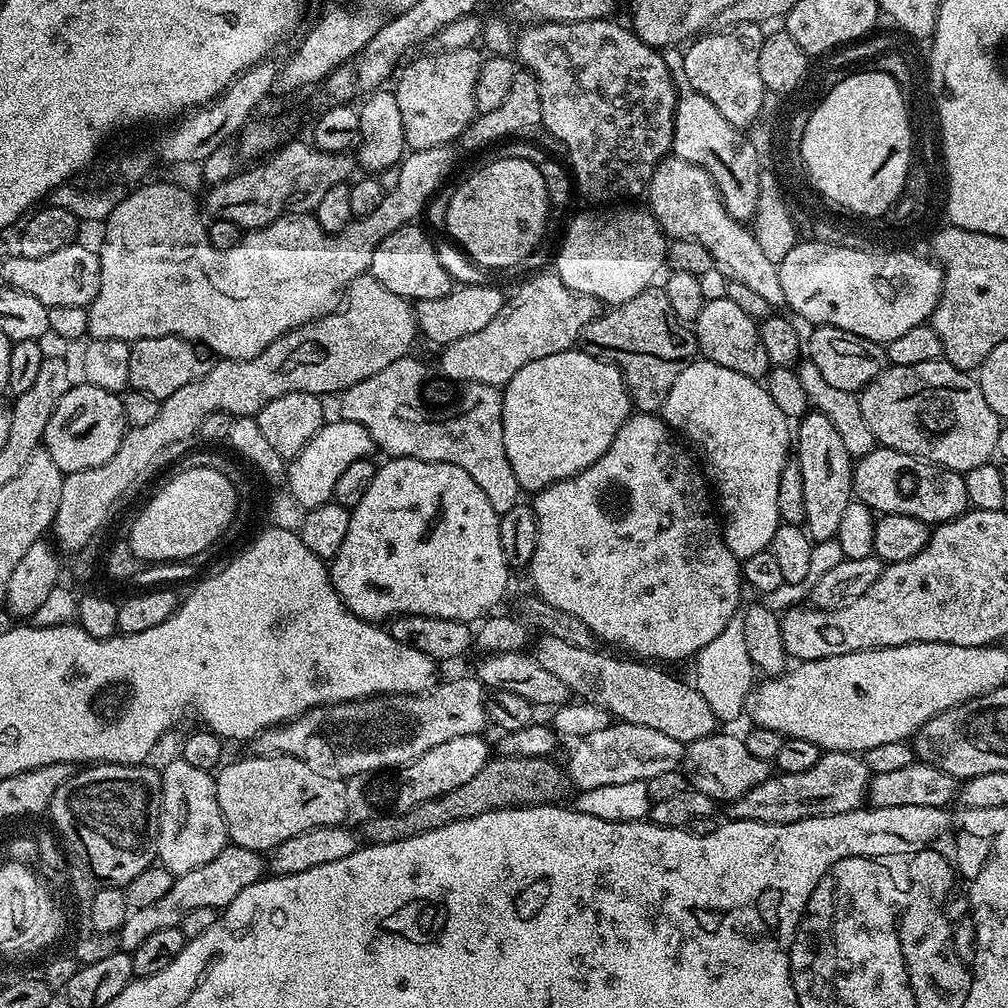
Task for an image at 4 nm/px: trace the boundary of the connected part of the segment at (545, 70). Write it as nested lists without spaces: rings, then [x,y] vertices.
[[[605,18],[602,20],[587,20],[586,22],[562,22],[561,24],[545,24],[543,22],[533,23],[531,26],[525,27],[528,28],[524,33],[517,35],[515,37],[515,51],[514,56],[517,61],[527,71],[531,72],[532,77],[538,82],[540,87],[540,102],[542,104],[542,118],[540,119],[541,125],[546,129],[548,127],[548,132],[556,140],[561,140],[564,143],[564,148],[568,151],[568,160],[567,163],[570,165],[571,175],[574,177],[575,187],[578,189],[579,195],[580,192],[584,196],[589,196],[592,200],[612,200],[608,202],[616,202],[619,196],[636,196],[645,191],[648,187],[648,180],[652,176],[652,171],[656,168],[656,165],[660,163],[661,160],[665,159],[671,153],[672,150],[672,131],[674,130],[674,114],[676,113],[676,101],[678,99],[678,91],[676,92],[676,84],[672,81],[672,72],[668,69],[668,64],[663,60],[661,53],[657,49],[651,48],[646,42],[642,42],[636,37],[636,33],[632,31],[631,27],[625,26],[624,28],[620,24],[615,24],[615,19]]]

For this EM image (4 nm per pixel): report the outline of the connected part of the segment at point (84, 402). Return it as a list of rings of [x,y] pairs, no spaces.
[[[76,382],[71,390],[62,394],[62,402],[54,406],[54,414],[50,414],[50,422],[46,422],[42,447],[54,458],[54,466],[62,473],[90,470],[114,458],[125,431],[123,399],[110,390]]]

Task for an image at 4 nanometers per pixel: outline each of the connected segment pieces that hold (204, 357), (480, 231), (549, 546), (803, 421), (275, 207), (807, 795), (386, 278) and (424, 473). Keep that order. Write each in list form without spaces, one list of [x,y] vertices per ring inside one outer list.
[[[181,336],[142,338],[131,341],[131,345],[129,385],[135,391],[150,394],[161,402],[170,398],[170,394],[182,390],[182,386],[190,386],[190,382],[210,374],[214,363],[214,353],[206,345]]]
[[[500,156],[489,162],[485,168],[477,170],[473,176],[468,176],[452,192],[448,200],[448,209],[444,212],[444,220],[448,223],[448,232],[453,241],[481,269],[512,268],[520,264],[540,244],[544,236],[544,227],[548,224],[548,191],[546,182],[542,182],[542,174],[538,166],[526,162],[522,158]]]
[[[633,414],[614,434],[614,442],[586,470],[574,474],[565,480],[559,480],[535,493],[531,501],[532,512],[538,522],[538,546],[534,550],[534,558],[528,563],[526,575],[532,579],[535,595],[546,601],[550,606],[562,610],[566,614],[574,614],[574,618],[580,618],[592,631],[593,637],[600,640],[601,645],[611,646],[621,653],[632,658],[639,658],[644,662],[664,662],[660,660],[684,660],[695,657],[701,652],[731,620],[737,619],[741,611],[740,588],[742,589],[742,564],[729,550],[724,541],[724,533],[721,525],[711,516],[708,511],[714,508],[714,500],[710,495],[710,484],[705,473],[701,471],[694,461],[688,457],[689,449],[674,435],[673,429],[664,423],[663,419],[656,414]]]
[[[809,410],[805,416],[801,416],[798,427],[794,432],[794,460],[802,470],[802,494],[804,495],[804,523],[809,537],[813,541],[828,540],[835,541],[838,534],[838,526],[842,522],[842,514],[846,514],[846,506],[853,503],[854,493],[852,491],[852,469],[854,458],[846,450],[842,438],[838,435],[838,430],[834,430],[834,425],[830,423],[830,418],[826,414]]]
[[[292,140],[284,146],[277,147],[253,168],[237,171],[235,176],[211,185],[204,196],[204,204],[202,200],[203,211],[217,220],[234,222],[242,230],[264,228],[282,216],[315,213],[323,195],[353,175],[354,160],[347,151],[324,152],[300,140]]]
[[[825,751],[820,760],[810,766],[810,770],[801,770],[799,774],[776,772],[769,775],[766,782],[754,786],[754,790],[746,790],[742,798],[727,801],[726,816],[728,820],[789,824],[802,822],[806,818],[855,812],[865,803],[869,779],[868,764],[863,755]]]
[[[415,223],[407,224],[405,228],[394,230],[394,234],[390,234],[380,243],[378,250],[374,250],[370,275],[378,278],[378,282],[382,282],[386,290],[403,296],[409,302],[442,298],[447,292],[452,291],[454,281],[438,260],[434,240],[416,227],[420,226]]]
[[[405,456],[383,462],[376,469],[374,482],[362,494],[362,502],[351,509],[346,542],[342,542],[338,554],[330,561],[336,593],[355,616],[369,622],[388,622],[397,616],[479,621],[495,609],[492,607],[508,588],[510,569],[506,554],[502,554],[501,513],[490,506],[482,486],[458,466]]]

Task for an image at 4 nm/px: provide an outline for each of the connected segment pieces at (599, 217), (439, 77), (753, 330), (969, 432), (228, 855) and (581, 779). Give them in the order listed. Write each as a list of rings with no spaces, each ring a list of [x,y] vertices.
[[[612,206],[609,212],[584,212],[581,216],[576,216],[572,220],[572,225],[568,228],[568,233],[564,236],[564,245],[560,248],[560,253],[556,256],[556,268],[554,268],[555,275],[559,276],[560,280],[570,290],[580,292],[583,296],[593,296],[596,300],[600,301],[604,306],[615,306],[618,304],[625,304],[630,302],[630,298],[634,298],[638,294],[642,294],[653,283],[652,280],[656,276],[656,271],[661,267],[662,269],[666,264],[666,237],[664,231],[660,228],[660,223],[652,217],[651,211],[647,207],[641,208],[616,208],[620,206]]]
[[[475,47],[449,48],[437,51],[437,56],[416,60],[404,73],[399,73],[394,84],[398,110],[402,113],[404,143],[412,150],[426,150],[450,144],[455,136],[461,137],[468,125],[476,119],[474,86],[482,56]]]
[[[728,295],[704,301],[694,322],[694,335],[699,355],[705,356],[709,365],[745,381],[763,381],[773,367],[766,354],[766,346],[762,346],[758,321],[750,318],[750,314],[743,312],[735,302],[730,302]]]
[[[941,358],[939,360],[931,360],[930,362],[918,362],[915,366],[898,366],[893,364],[885,367],[884,371],[878,374],[878,378],[870,381],[858,395],[860,397],[860,405],[862,406],[862,418],[866,418],[866,426],[870,426],[870,434],[874,434],[879,447],[898,450],[902,454],[916,456],[919,460],[928,460],[931,464],[937,464],[939,468],[949,468],[961,474],[974,470],[974,466],[982,466],[989,463],[996,456],[998,434],[1002,427],[1000,417],[994,414],[994,410],[990,410],[986,398],[982,398],[979,379],[971,371],[956,368],[946,359]]]
[[[229,842],[218,854],[218,858],[210,858],[210,862],[205,862],[203,866],[186,870],[186,874],[175,877],[170,891],[158,898],[158,902],[142,906],[142,910],[129,911],[126,922],[122,922],[118,933],[121,949],[130,954],[157,930],[179,928],[182,918],[186,918],[190,910],[198,910],[202,906],[223,910],[230,906],[230,902],[234,902],[234,898],[238,898],[238,894],[242,894],[242,890],[246,890],[246,886],[254,886],[254,882],[265,879],[265,876],[266,860],[261,853]]]
[[[610,722],[606,730],[581,736],[573,744],[576,745],[566,763],[566,775],[581,792],[594,790],[594,786],[614,786],[618,782],[648,781],[658,778],[658,774],[677,771],[684,759],[685,749],[685,745],[662,734],[662,730],[623,722]]]

